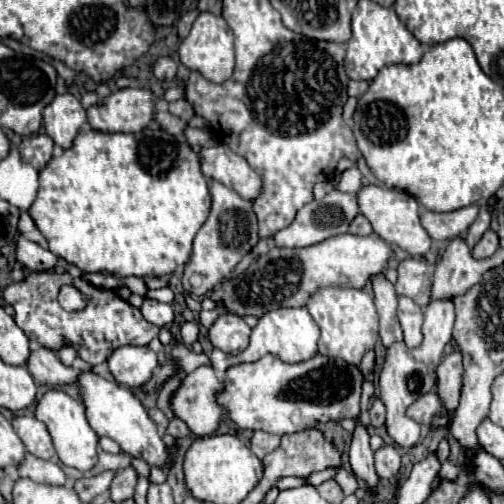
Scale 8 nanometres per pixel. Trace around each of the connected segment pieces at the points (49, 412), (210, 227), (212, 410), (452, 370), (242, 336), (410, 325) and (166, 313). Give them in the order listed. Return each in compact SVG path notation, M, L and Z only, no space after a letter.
M52 388L38 400L34 416L36 416L36 420L46 424L46 428L52 436L56 454L66 466L74 466L80 472L86 472L96 464L96 460L98 460L98 436L90 428L86 414L84 414L84 406L80 402L70 398L66 392Z
M208 180L210 194L212 194L212 210L204 226L198 230L194 238L194 250L192 258L186 264L182 284L190 294L206 296L210 290L214 290L224 278L230 276L234 266L250 252L250 248L258 242L258 222L256 214L252 210L252 202L244 200L238 192L232 188L220 184L218 180Z
M200 366L184 378L182 386L178 388L178 392L172 398L174 414L180 420L184 420L188 424L188 428L192 430L192 434L198 436L198 438L214 434L222 424L224 408L220 408L220 404L218 404L218 394L224 390L225 374L226 372L222 372L222 370L214 370L212 366Z
M458 350L450 352L438 366L438 396L444 402L448 412L454 412L460 402L460 388L462 388L462 356Z
M222 314L210 326L208 338L214 348L226 354L238 354L248 346L250 326L244 322L244 318L236 314Z
M398 296L398 320L404 330L404 342L414 348L422 342L422 308L408 296Z
M144 298L144 304L142 304L140 312L142 312L142 316L144 316L150 324L154 324L154 326L158 326L158 328L162 328L162 326L166 326L166 324L170 324L170 322L174 320L174 310L172 310L170 304L154 302L154 300L150 300L150 298Z

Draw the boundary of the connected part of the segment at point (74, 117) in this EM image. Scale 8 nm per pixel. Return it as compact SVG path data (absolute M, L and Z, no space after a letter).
M68 92L54 96L48 108L44 108L46 134L64 150L72 146L72 140L84 122L86 110L82 108L80 100Z

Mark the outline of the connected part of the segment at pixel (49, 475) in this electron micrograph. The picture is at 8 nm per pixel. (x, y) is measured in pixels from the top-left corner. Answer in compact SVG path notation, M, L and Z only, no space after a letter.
M26 454L24 460L18 464L18 474L20 474L20 478L30 478L36 482L52 484L52 486L66 484L66 476L56 462L42 460L32 454Z

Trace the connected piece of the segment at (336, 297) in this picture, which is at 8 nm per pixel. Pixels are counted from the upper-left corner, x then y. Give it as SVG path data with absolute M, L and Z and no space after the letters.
M320 288L308 298L306 308L322 332L318 342L320 354L360 364L364 352L374 348L378 338L378 314L374 298L368 292L356 288Z

